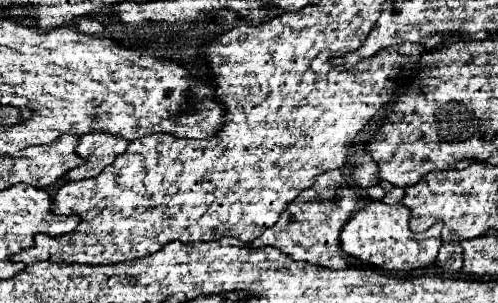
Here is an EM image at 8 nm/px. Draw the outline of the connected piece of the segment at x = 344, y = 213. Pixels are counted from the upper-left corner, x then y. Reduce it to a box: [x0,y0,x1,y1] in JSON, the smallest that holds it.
[251,169,357,270]

